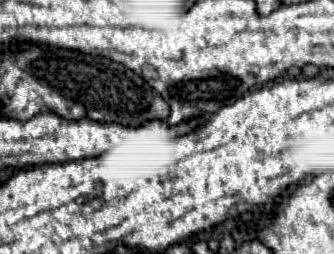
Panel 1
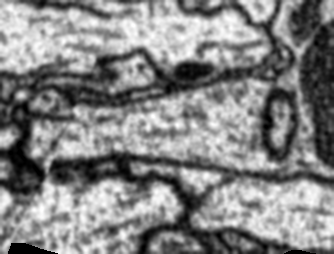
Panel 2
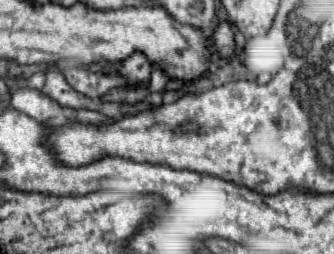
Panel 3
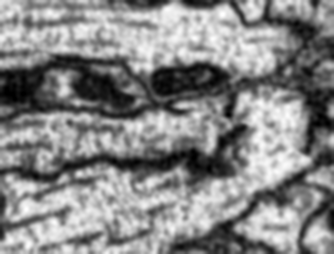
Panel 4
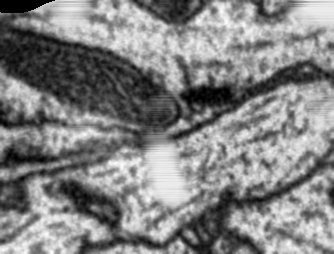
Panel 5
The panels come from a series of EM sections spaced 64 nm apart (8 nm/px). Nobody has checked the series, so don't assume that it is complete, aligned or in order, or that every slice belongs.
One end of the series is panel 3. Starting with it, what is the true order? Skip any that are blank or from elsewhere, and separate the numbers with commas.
3, 2, 4, 1, 5

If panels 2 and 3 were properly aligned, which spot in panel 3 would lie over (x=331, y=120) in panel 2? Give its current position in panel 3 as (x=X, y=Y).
(x=327, y=128)

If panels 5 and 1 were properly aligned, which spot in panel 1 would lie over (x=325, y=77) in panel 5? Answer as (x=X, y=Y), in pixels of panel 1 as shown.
(x=325, y=75)

